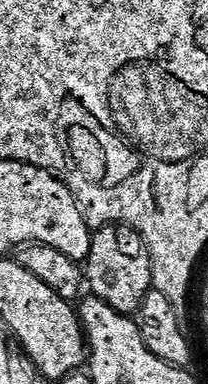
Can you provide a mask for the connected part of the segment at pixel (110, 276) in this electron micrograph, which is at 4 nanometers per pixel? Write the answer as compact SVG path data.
M107 225L96 230L93 249L87 258L89 285L96 296L122 315L133 315L140 310L149 293L154 292L153 254L145 240L127 225Z

